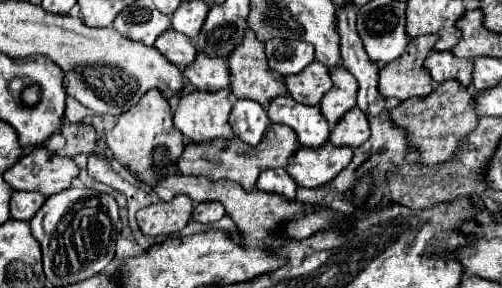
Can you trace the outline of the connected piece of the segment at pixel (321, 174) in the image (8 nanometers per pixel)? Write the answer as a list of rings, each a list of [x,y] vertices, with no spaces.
[[[327,142],[323,150],[303,150],[299,148],[297,154],[291,158],[287,166],[289,176],[301,188],[319,188],[331,182],[353,158],[351,148],[337,148]]]

